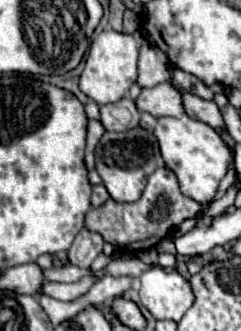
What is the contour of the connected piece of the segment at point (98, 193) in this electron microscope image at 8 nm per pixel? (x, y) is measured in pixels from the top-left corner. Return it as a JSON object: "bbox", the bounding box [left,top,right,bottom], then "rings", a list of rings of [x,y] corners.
{"bbox":[91,183,109,207],"rings":[[[101,183],[101,185],[93,185],[93,195],[91,195],[91,205],[93,207],[99,207],[99,205],[103,205],[105,201],[109,199],[109,193],[107,193],[107,189],[105,189],[105,185]]]}

